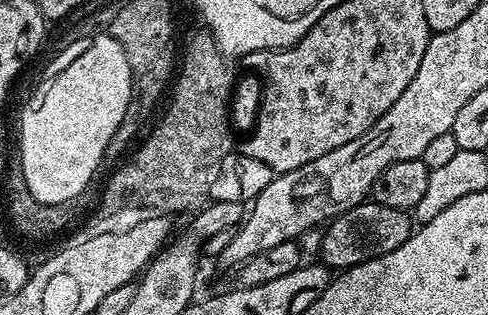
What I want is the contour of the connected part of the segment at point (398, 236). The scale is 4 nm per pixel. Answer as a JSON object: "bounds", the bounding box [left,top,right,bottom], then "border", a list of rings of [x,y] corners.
{"bounds":[318,199,413,267],"border":[[[368,199],[364,204],[356,205],[327,222],[318,257],[328,267],[332,267],[336,257],[341,261],[341,266],[357,265],[363,261],[378,259],[402,247],[402,243],[406,243],[406,239],[413,231],[413,218],[405,210],[382,207],[377,201]]]}

